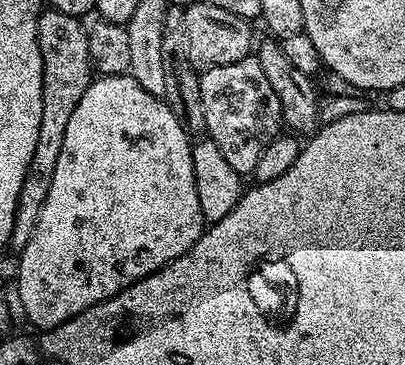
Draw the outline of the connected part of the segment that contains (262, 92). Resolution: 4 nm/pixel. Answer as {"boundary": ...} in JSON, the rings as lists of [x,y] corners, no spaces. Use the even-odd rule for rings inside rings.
{"boundary":[[[249,57],[242,61],[234,61],[230,65],[218,65],[209,67],[199,72],[200,92],[202,93],[202,113],[206,113],[204,131],[207,138],[222,149],[222,157],[241,177],[248,177],[255,172],[258,165],[258,157],[262,157],[262,149],[270,145],[270,141],[275,139],[282,131],[282,120],[277,94],[274,93],[273,86],[266,81],[266,76],[262,73],[262,67],[256,57]]]}

